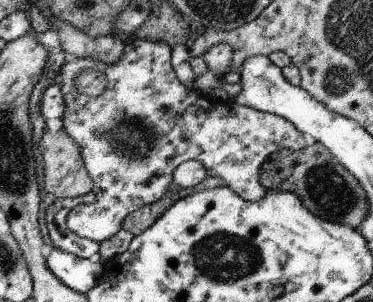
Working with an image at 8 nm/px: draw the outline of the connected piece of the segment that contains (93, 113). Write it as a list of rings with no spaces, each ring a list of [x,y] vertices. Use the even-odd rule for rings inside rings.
[[[135,39],[124,45],[120,61],[116,63],[102,63],[92,57],[76,57],[61,67],[57,77],[60,77],[60,89],[65,101],[62,128],[79,145],[83,163],[93,181],[92,192],[97,197],[96,203],[78,206],[76,212],[67,215],[68,229],[76,235],[96,243],[112,237],[122,228],[127,215],[166,195],[176,167],[188,160],[200,161],[208,177],[222,179],[244,201],[260,201],[267,191],[260,183],[260,168],[264,161],[276,151],[300,151],[309,144],[310,140],[287,119],[240,105],[234,100],[219,100],[203,90],[188,89],[182,85],[171,64],[171,51],[170,45],[164,41]],[[86,67],[104,71],[106,75],[106,89],[98,97],[82,95],[74,87],[74,79]]]

